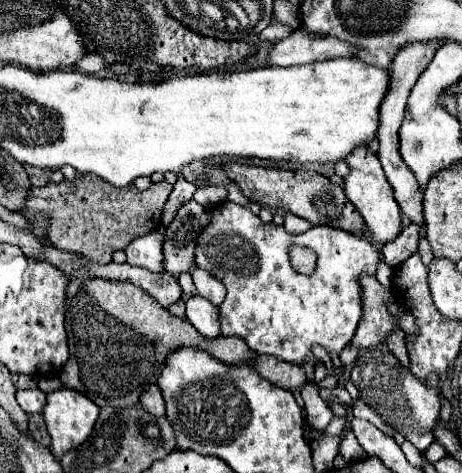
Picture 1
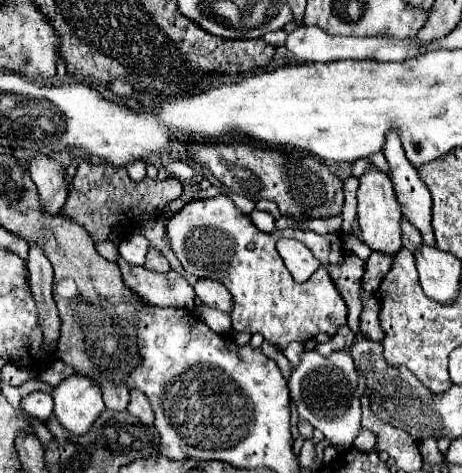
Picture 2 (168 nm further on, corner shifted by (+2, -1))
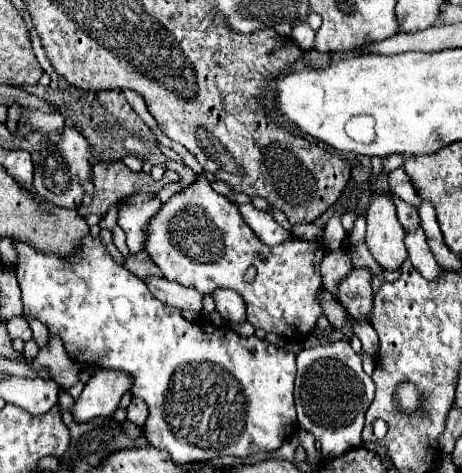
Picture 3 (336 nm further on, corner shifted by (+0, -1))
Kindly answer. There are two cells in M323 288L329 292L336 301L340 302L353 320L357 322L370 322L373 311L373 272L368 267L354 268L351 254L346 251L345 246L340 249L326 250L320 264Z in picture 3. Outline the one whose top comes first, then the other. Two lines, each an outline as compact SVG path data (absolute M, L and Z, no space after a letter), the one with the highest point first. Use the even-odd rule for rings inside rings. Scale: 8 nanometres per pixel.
M345 246L340 249L326 250L321 260L320 272L323 288L339 302L338 289L343 279L346 279L354 270L351 254Z
M368 267L354 268L338 289L339 302L353 320L370 322L373 311L373 272Z

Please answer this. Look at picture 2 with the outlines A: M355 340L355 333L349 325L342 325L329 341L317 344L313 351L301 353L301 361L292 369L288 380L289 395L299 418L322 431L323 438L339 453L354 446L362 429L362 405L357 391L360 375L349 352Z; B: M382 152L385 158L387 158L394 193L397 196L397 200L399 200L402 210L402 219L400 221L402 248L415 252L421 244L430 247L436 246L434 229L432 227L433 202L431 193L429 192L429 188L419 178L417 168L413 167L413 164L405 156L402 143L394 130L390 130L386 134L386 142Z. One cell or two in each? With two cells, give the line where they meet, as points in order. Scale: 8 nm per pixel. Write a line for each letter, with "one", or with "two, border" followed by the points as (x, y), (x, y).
A: two, border (315, 350), (323, 355), (333, 350), (348, 350)
B: two, border (402, 216), (420, 233), (423, 243)

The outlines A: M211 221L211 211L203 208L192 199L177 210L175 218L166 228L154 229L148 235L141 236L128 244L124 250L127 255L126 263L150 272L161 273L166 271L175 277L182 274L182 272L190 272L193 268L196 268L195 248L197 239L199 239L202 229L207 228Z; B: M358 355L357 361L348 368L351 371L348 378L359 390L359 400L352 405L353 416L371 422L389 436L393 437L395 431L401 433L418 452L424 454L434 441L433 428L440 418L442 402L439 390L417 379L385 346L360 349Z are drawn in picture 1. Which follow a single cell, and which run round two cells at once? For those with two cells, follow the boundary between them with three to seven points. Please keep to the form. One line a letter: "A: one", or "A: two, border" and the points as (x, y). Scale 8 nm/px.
A: two, border (164, 228), (162, 254), (165, 270)
B: two, border (359, 399), (377, 415), (394, 431)

